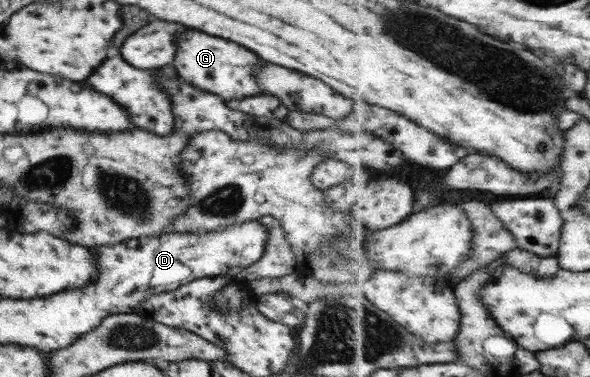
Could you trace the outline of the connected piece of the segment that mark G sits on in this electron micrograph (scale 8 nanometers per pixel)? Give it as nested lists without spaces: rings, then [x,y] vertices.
[[[184,30],[176,40],[176,54],[172,66],[184,82],[199,88],[200,91],[218,95],[224,102],[260,94],[252,76],[252,66],[260,66],[260,60],[256,58],[256,54],[238,44],[232,44],[230,40],[208,36],[196,30]]]

